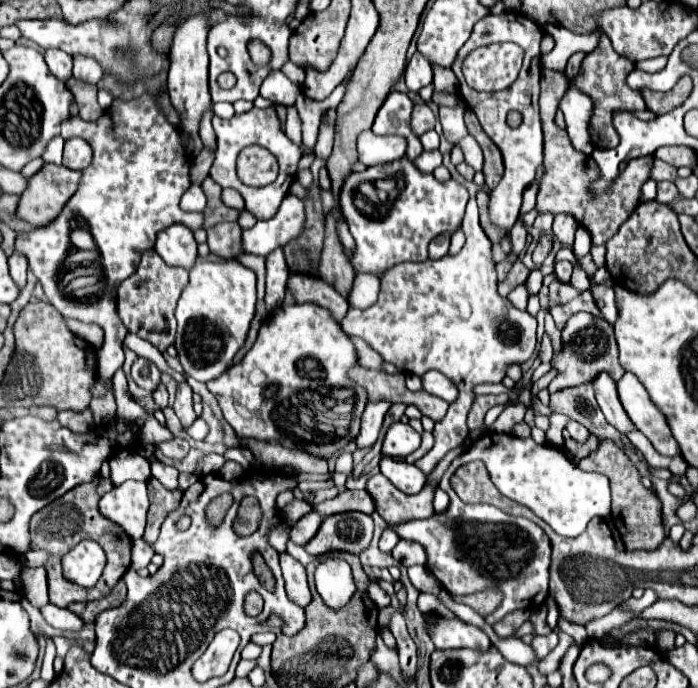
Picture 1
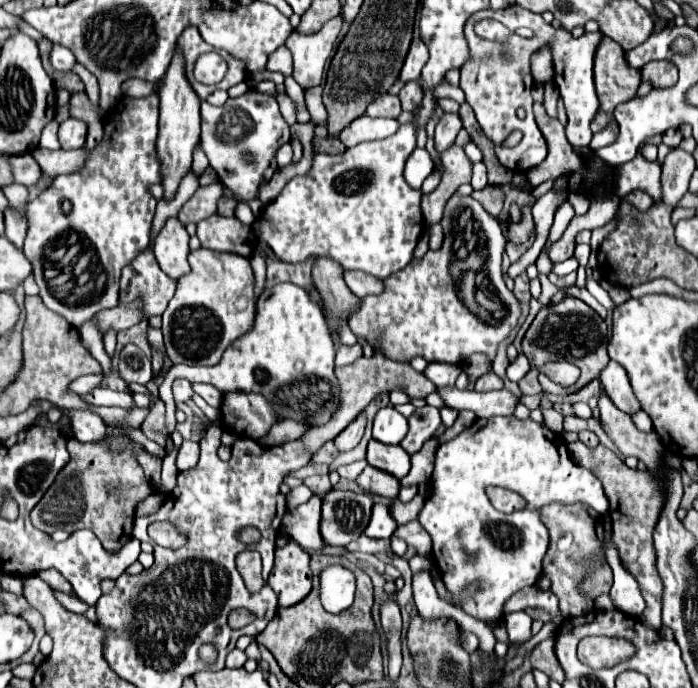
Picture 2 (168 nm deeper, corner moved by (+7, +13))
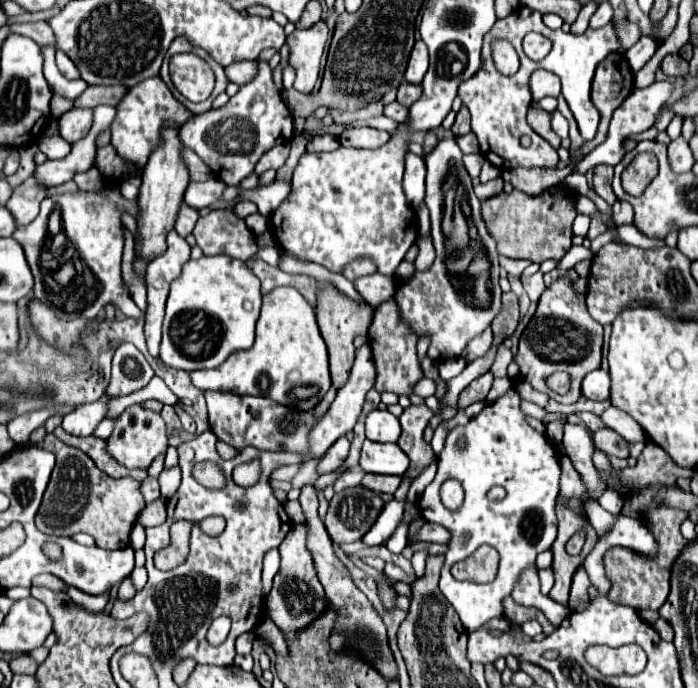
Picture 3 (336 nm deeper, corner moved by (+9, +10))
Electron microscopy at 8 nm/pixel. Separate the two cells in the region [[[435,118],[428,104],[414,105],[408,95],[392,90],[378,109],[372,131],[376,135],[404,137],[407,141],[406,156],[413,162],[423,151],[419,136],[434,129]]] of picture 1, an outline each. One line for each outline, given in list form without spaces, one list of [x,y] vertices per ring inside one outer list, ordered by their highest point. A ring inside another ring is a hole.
[[[392,90],[382,102],[373,122],[372,131],[376,135],[397,135],[407,141],[406,156],[410,161],[417,159],[423,146],[418,135],[411,128],[414,103],[405,93]]]
[[[426,103],[414,105],[411,116],[411,128],[415,135],[423,135],[423,133],[433,130],[435,127],[436,116]]]

